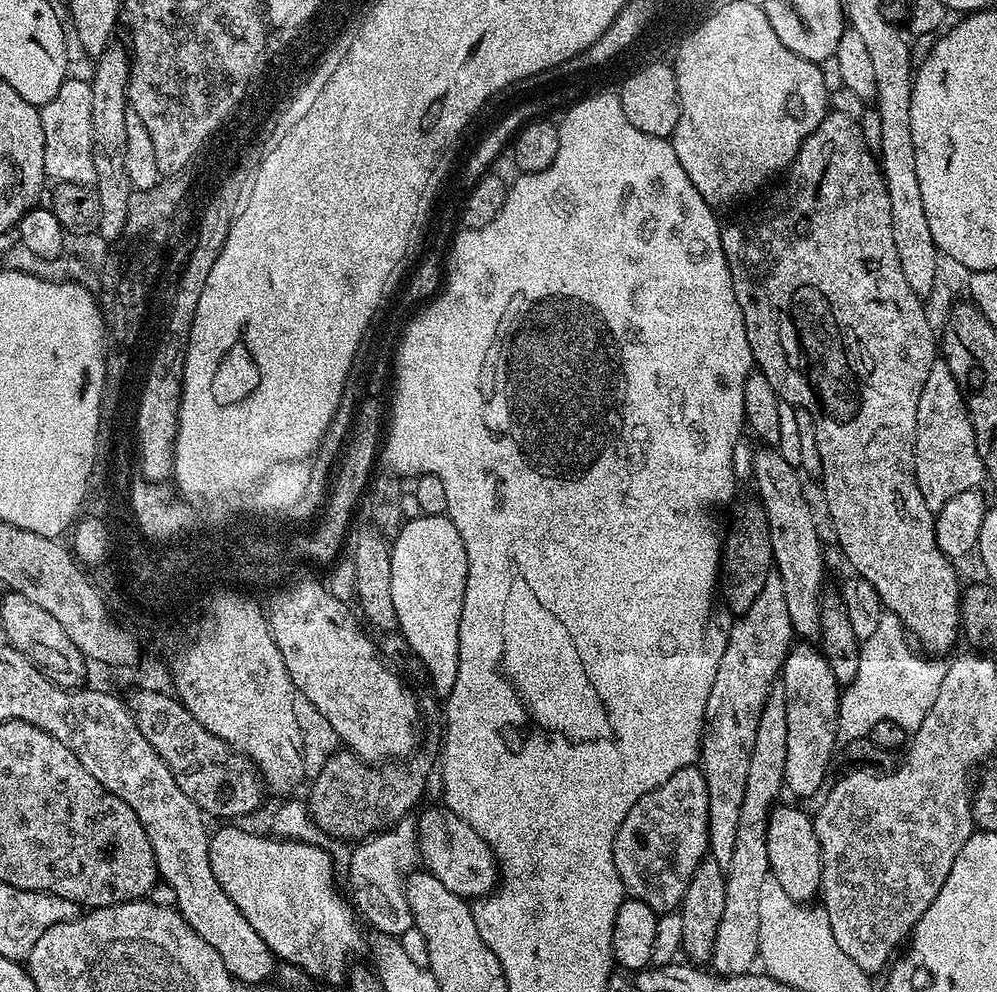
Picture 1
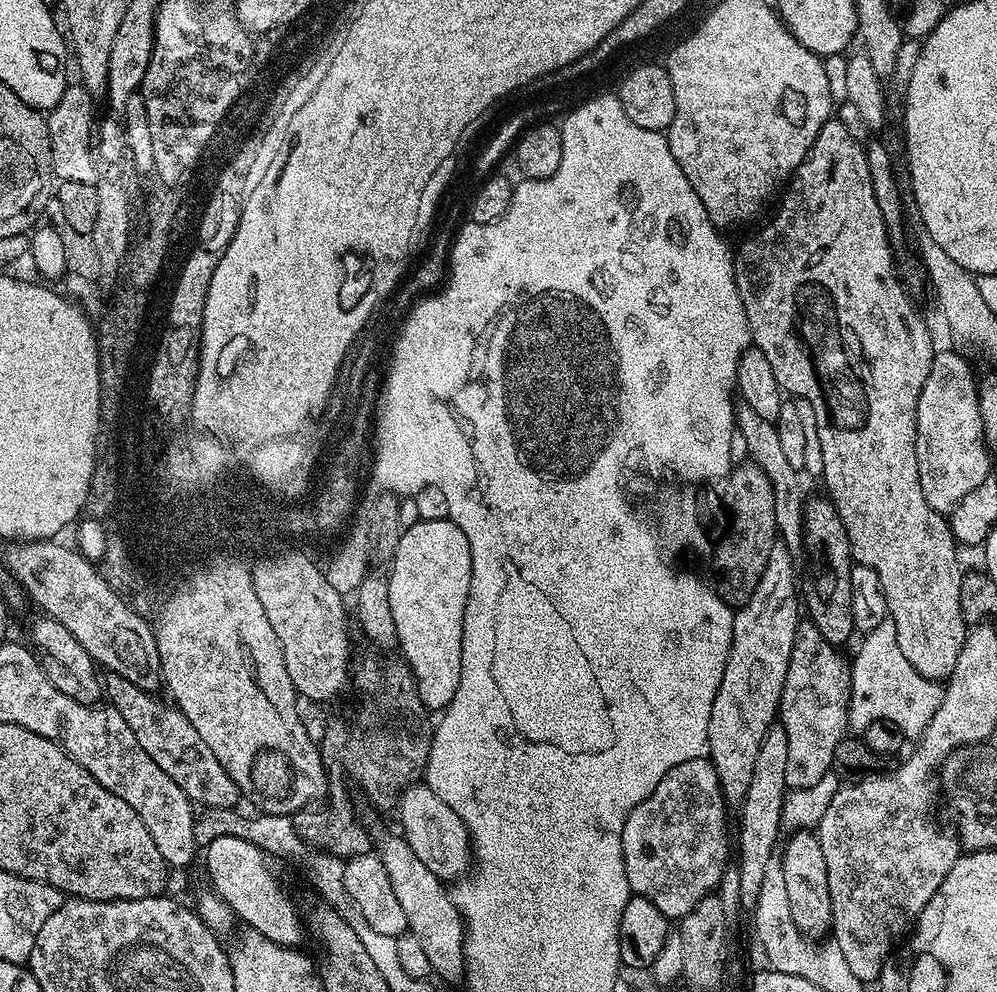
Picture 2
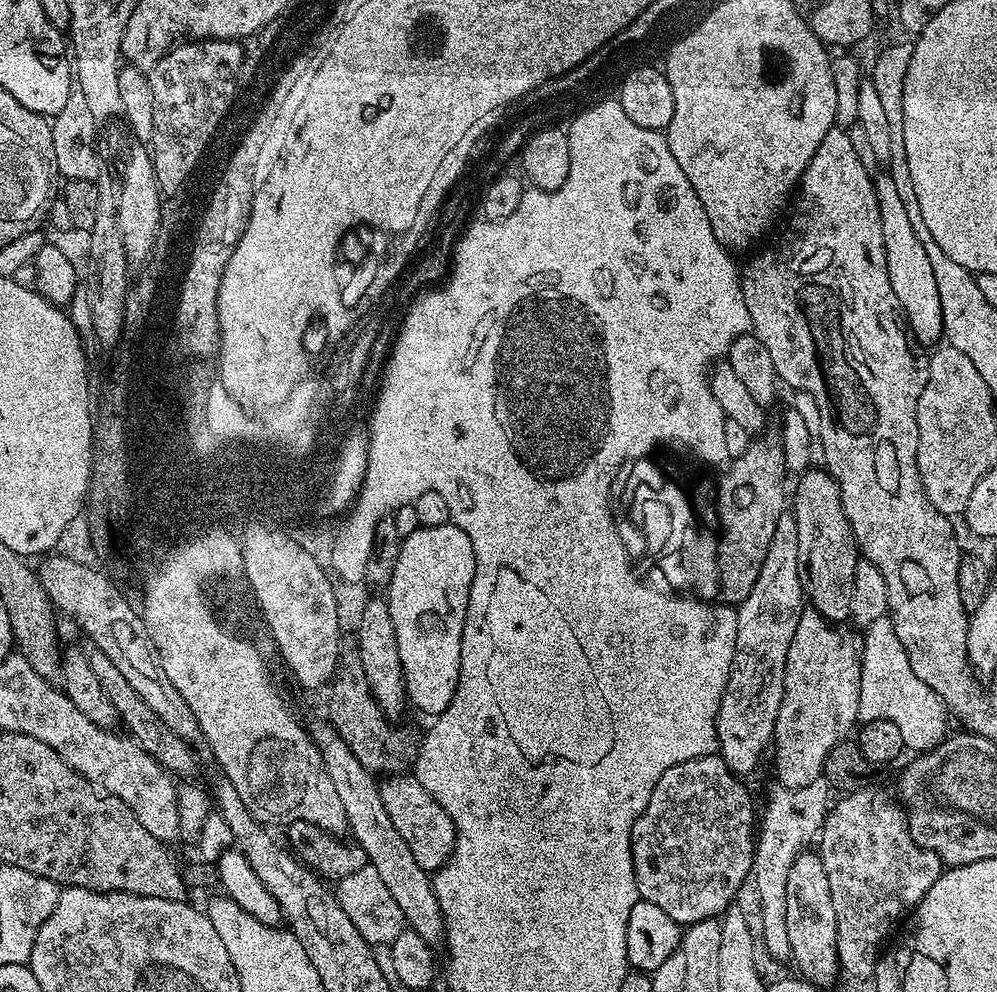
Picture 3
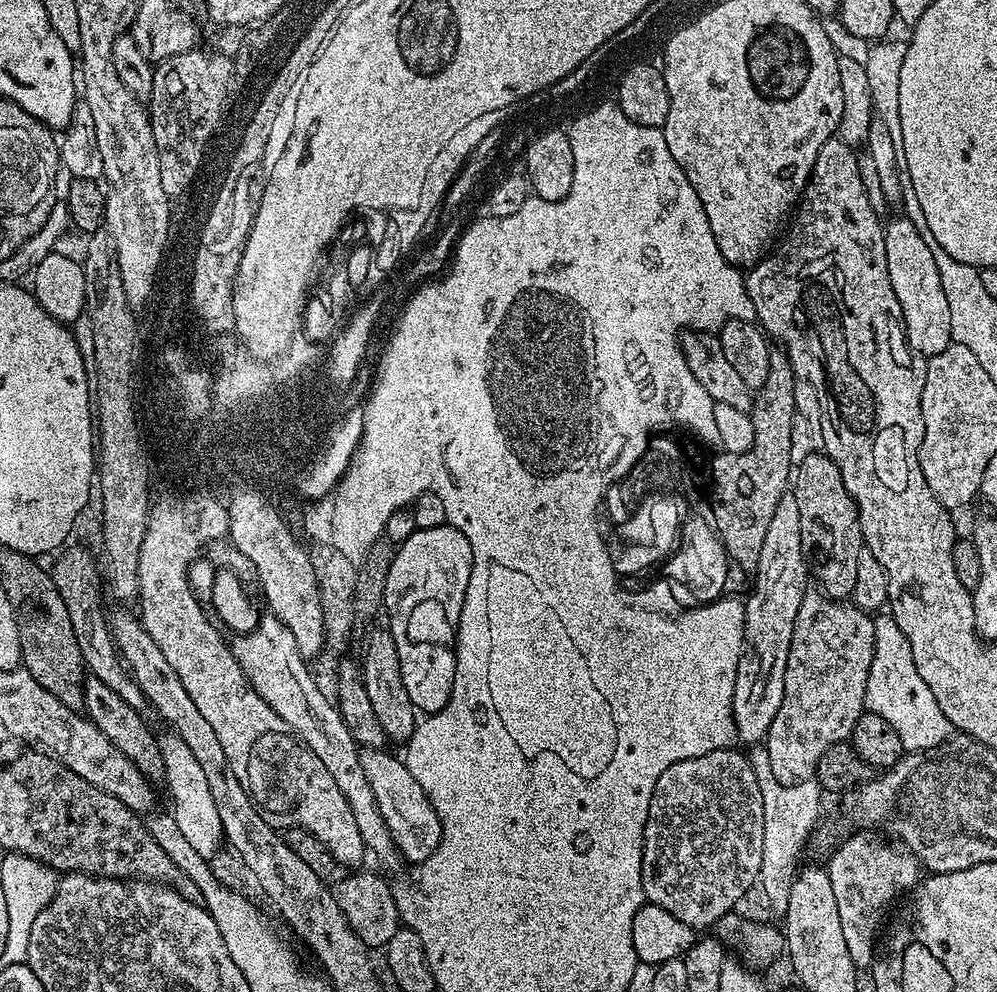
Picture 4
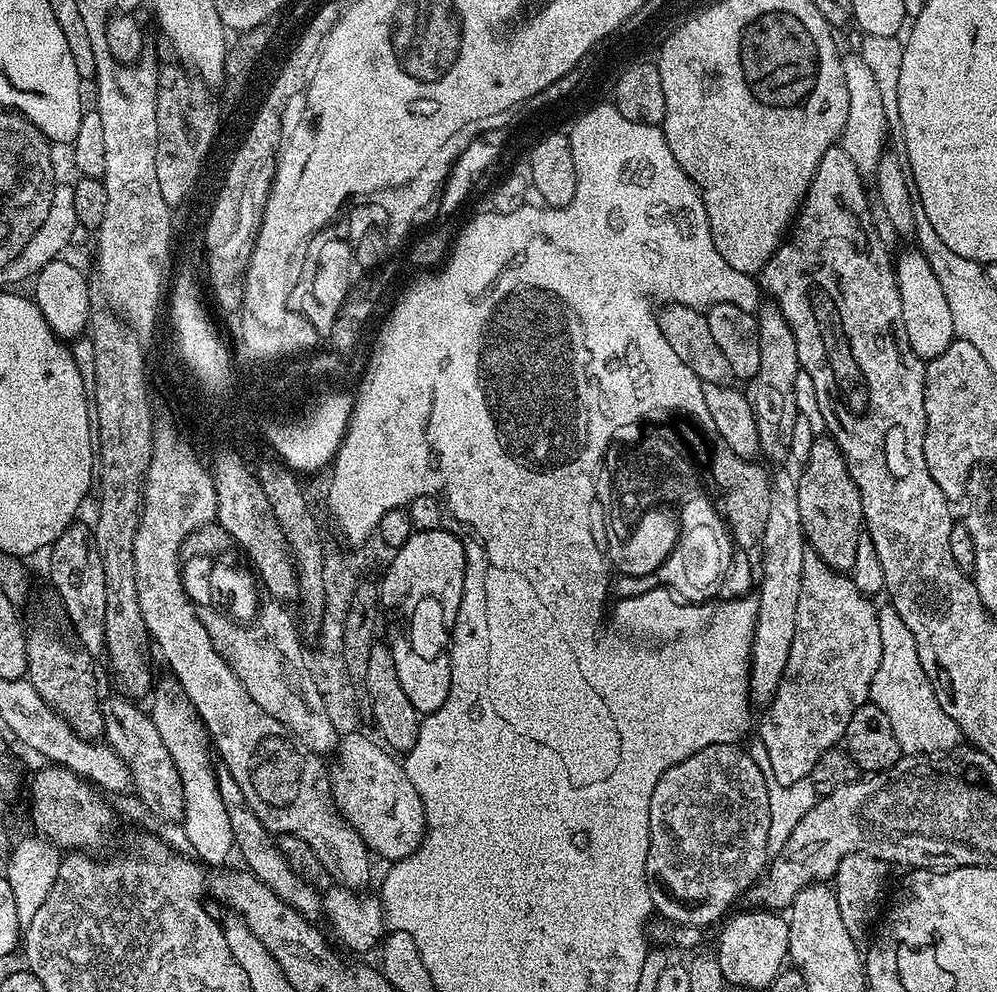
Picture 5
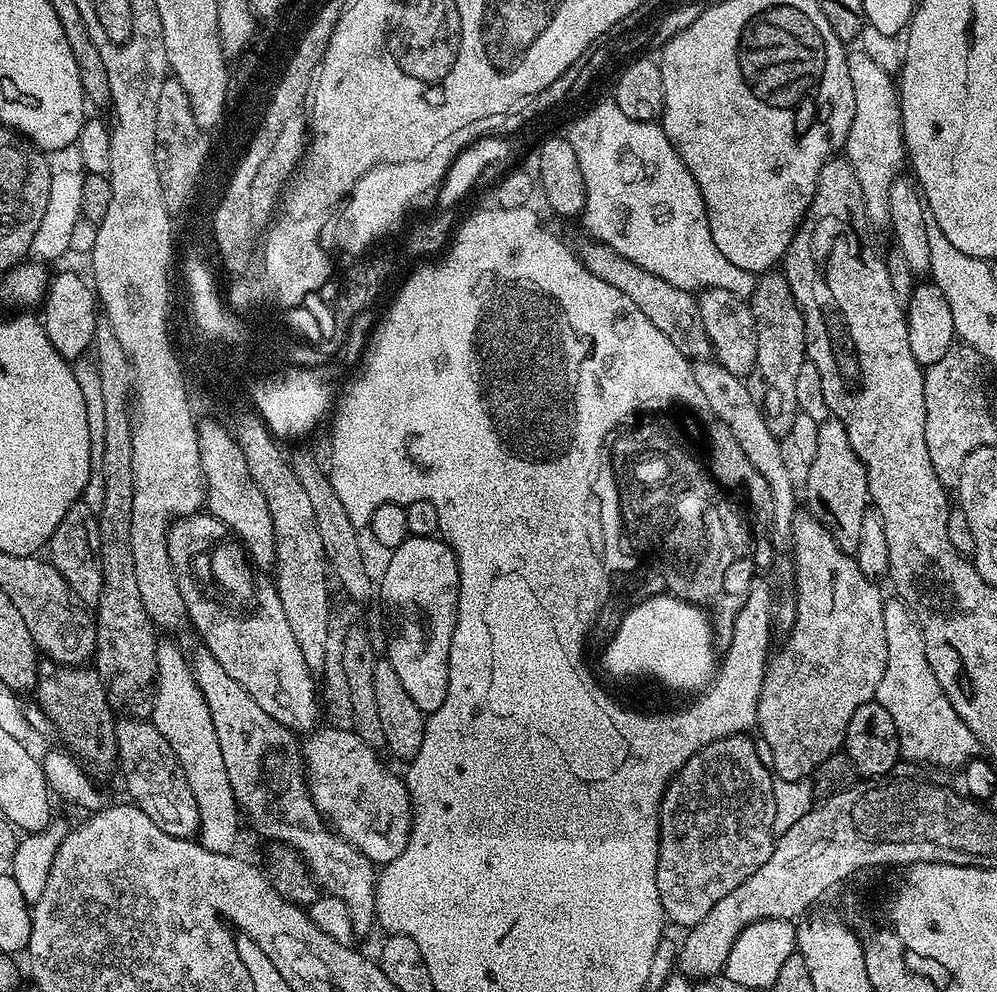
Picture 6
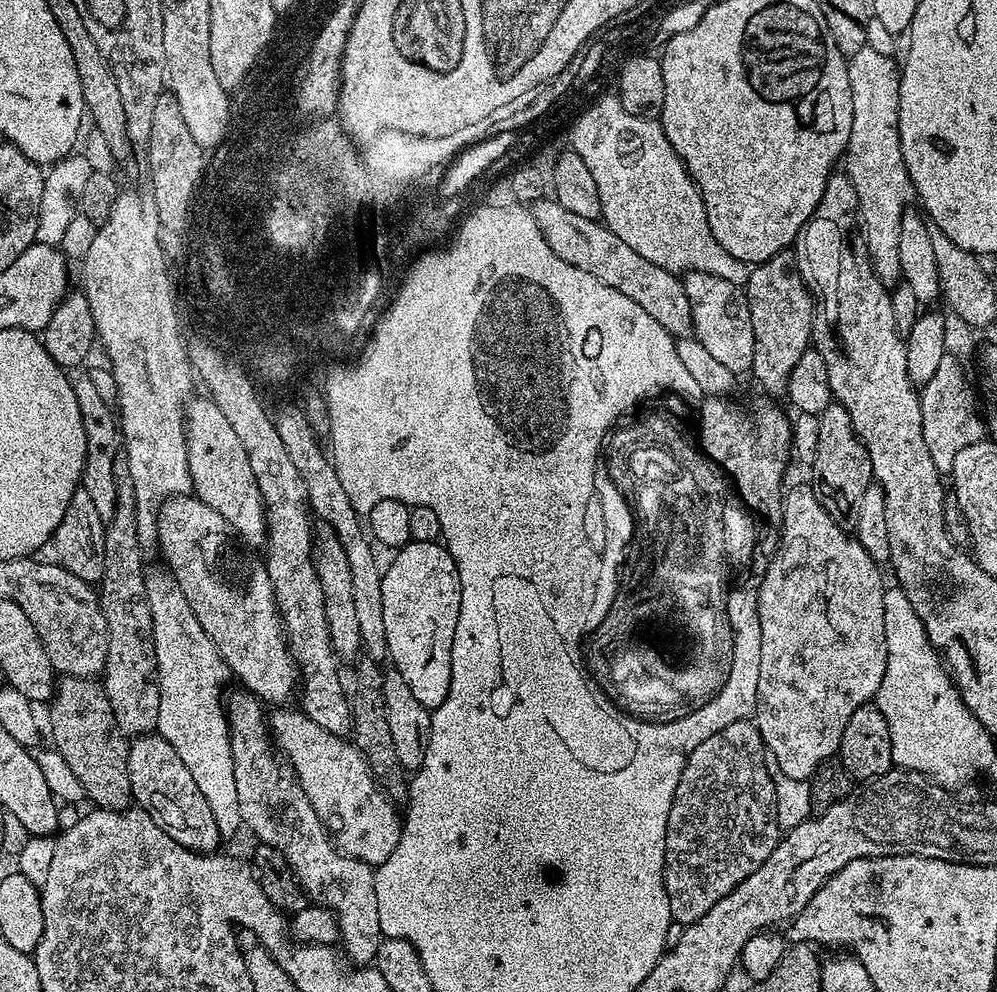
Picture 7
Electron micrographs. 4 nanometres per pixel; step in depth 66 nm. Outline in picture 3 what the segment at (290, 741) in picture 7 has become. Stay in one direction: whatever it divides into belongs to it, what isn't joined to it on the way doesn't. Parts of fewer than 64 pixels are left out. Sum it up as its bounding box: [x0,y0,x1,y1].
[380,774,456,874]

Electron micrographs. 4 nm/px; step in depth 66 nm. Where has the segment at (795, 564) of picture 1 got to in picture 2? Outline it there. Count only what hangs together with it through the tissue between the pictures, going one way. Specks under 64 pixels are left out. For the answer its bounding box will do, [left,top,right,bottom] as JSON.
[735,402,806,549]

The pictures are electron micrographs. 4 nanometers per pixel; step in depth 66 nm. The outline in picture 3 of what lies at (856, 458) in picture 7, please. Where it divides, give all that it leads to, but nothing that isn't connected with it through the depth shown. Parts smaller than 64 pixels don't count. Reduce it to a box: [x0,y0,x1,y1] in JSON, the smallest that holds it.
[790,466,861,622]

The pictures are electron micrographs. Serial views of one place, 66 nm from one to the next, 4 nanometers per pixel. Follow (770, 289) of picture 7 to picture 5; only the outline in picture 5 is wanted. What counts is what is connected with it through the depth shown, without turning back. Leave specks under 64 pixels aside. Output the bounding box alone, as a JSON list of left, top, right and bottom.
[746,302,801,461]

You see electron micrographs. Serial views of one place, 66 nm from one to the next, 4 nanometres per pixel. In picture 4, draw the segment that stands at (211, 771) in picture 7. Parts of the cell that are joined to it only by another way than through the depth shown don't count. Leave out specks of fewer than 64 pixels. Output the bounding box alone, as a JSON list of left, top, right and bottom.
[158,730,224,858]

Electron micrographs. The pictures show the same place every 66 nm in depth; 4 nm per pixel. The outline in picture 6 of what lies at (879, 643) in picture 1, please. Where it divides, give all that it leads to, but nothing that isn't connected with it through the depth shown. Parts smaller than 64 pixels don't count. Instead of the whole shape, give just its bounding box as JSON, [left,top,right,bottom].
[874,598,981,770]

